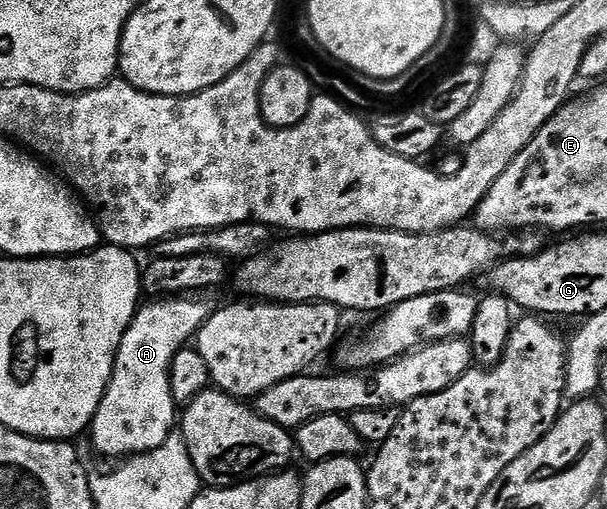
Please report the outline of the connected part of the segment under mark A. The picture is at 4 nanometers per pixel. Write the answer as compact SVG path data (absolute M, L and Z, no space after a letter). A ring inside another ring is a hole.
M154 298L146 303L139 307L138 313L134 315L134 321L128 326L120 342L114 373L88 429L88 437L90 436L95 450L102 456L139 456L156 450L172 435L176 428L176 405L170 385L172 358L176 358L180 349L187 347L197 337L198 331L204 326L212 311L211 305L206 305L202 298Z

